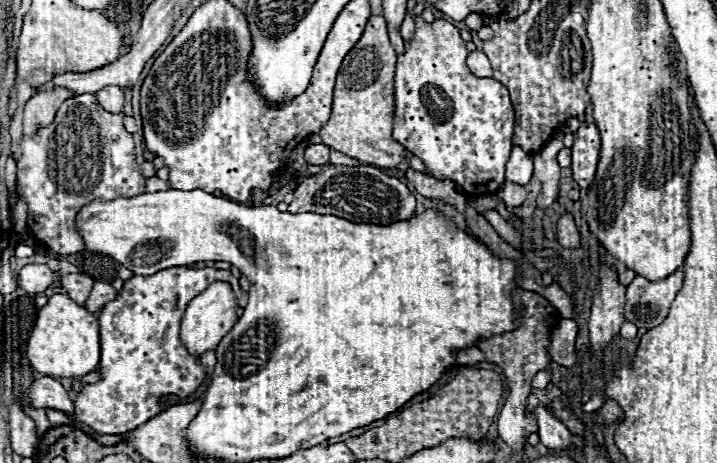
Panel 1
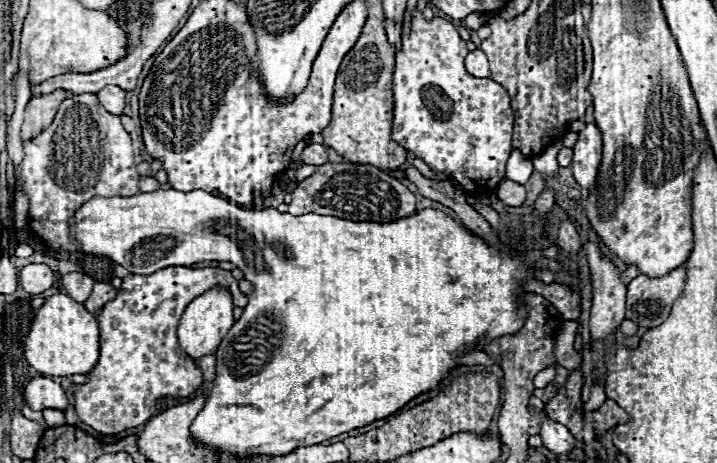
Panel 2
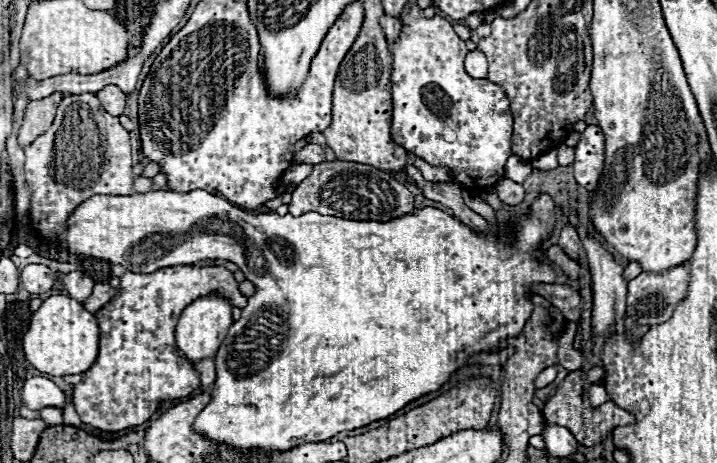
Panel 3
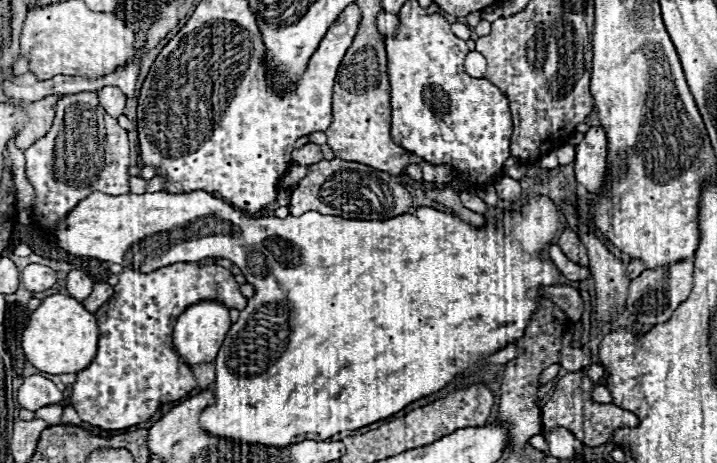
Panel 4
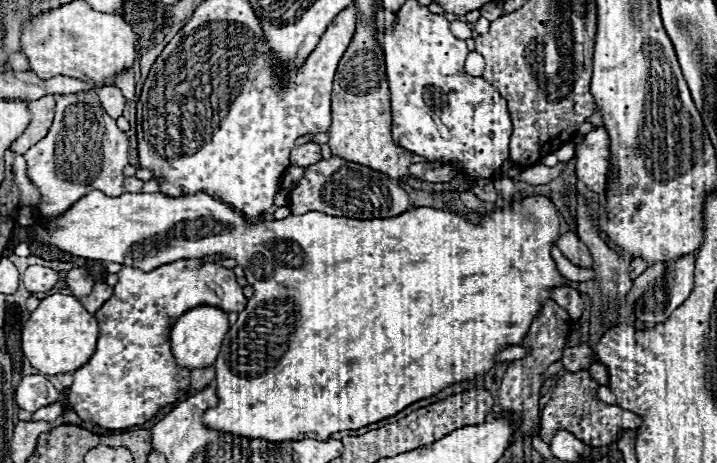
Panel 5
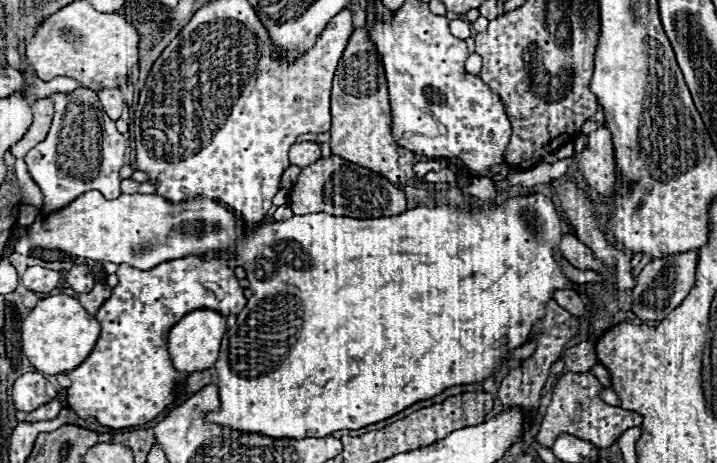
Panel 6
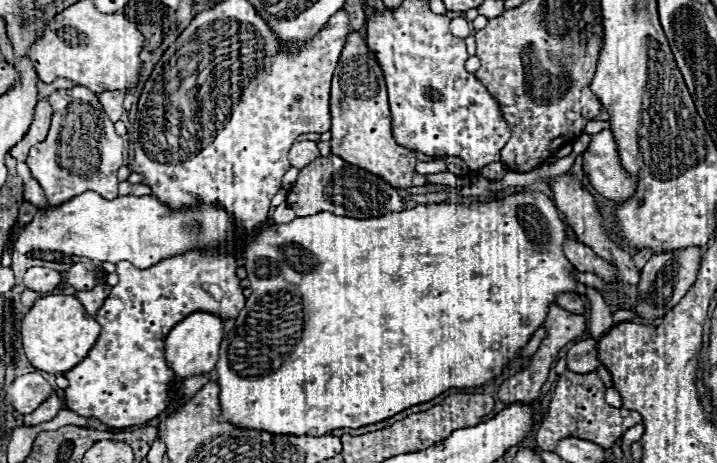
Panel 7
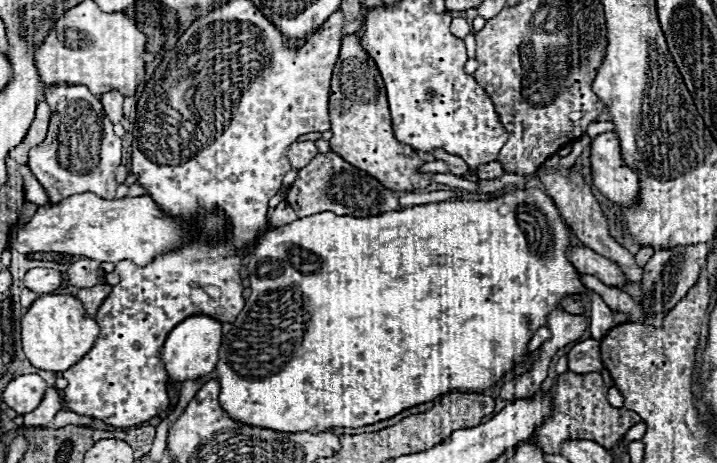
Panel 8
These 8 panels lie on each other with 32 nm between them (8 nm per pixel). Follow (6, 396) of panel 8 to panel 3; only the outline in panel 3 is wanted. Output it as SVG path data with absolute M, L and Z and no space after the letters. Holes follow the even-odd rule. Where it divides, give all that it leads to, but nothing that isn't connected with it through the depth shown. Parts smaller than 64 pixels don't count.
M32 376L24 382L20 398L24 406L30 410L40 410L40 408L64 408L66 406L66 396L64 392L48 378L42 376Z

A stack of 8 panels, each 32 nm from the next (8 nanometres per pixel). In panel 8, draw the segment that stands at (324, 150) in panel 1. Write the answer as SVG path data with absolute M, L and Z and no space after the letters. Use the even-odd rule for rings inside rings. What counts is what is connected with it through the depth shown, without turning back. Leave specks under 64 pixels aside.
M306 140L306 142L294 142L288 150L288 160L292 164L292 168L304 168L304 164L308 164L312 160L312 156L318 154L318 148L314 146L314 142Z

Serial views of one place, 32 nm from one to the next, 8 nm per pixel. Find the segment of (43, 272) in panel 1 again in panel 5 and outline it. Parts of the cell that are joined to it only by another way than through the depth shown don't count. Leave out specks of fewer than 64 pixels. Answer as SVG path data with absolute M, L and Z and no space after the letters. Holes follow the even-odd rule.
M28 266L22 274L22 282L30 292L46 292L58 282L58 272L46 266Z

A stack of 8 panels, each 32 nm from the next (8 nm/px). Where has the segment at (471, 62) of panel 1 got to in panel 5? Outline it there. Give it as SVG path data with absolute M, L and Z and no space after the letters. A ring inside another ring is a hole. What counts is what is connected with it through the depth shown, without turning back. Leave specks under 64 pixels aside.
M470 52L470 54L468 54L468 58L466 58L466 72L468 72L470 76L482 76L484 72L484 60L482 60L480 54L476 54L476 52Z

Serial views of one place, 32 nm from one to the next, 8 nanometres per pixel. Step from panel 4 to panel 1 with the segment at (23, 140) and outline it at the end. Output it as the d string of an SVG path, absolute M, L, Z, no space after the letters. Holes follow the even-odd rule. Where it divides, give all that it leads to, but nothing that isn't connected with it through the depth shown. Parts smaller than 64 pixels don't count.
M68 88L36 92L24 106L24 134L32 134L40 124L52 124L60 104L72 96L74 92L68 92Z

